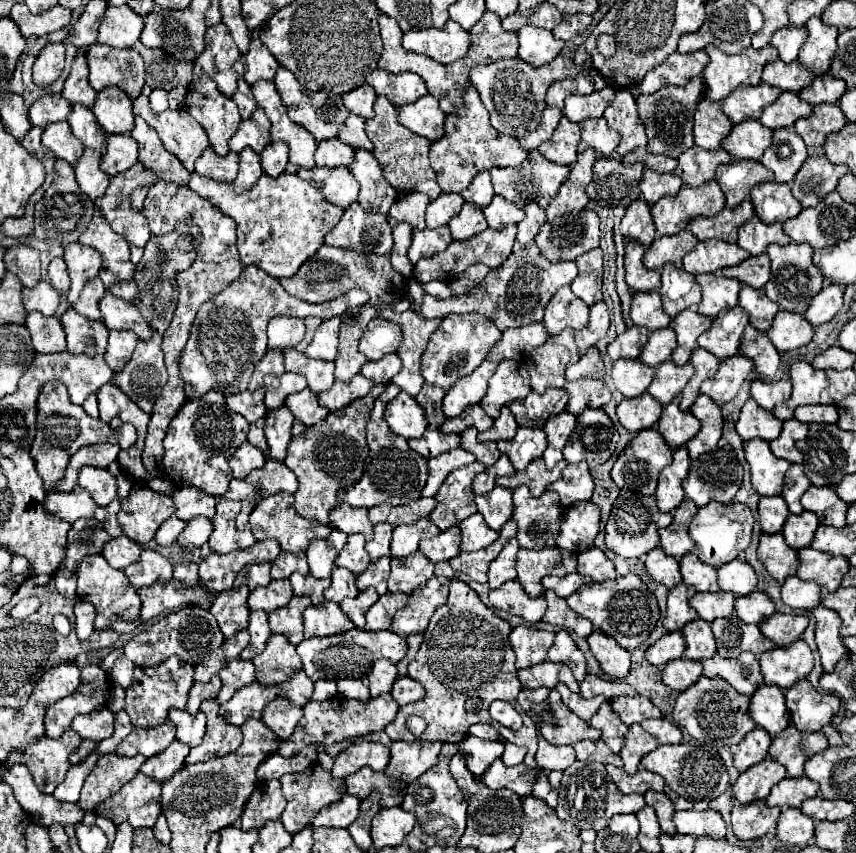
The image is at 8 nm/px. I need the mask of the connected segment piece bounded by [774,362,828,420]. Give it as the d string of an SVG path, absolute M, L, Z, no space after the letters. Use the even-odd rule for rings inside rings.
M794 362L790 366L790 378L794 384L792 396L788 402L776 404L774 416L778 420L794 418L794 410L804 404L818 404L822 390L828 386L824 372L812 368L808 362Z

